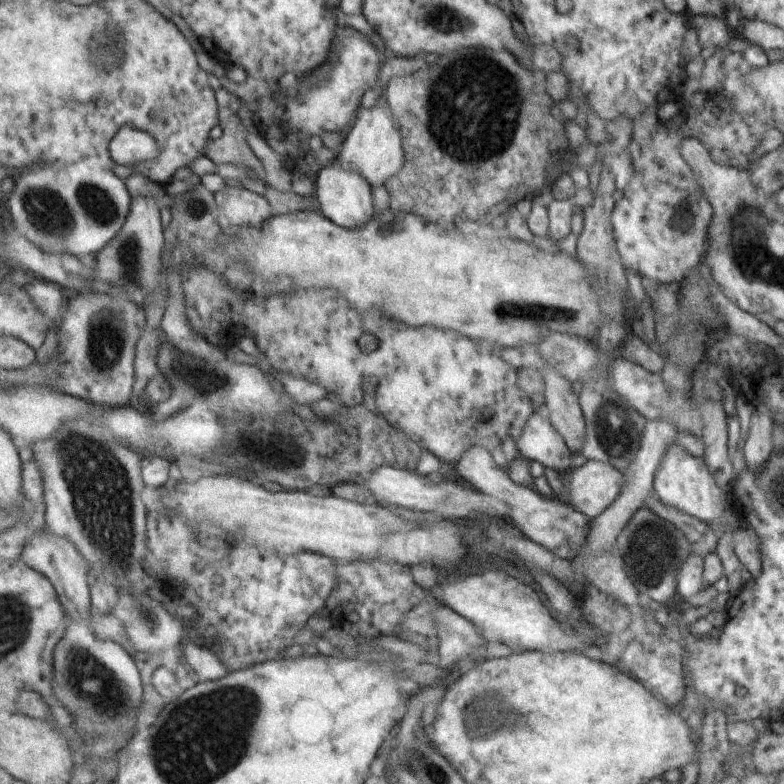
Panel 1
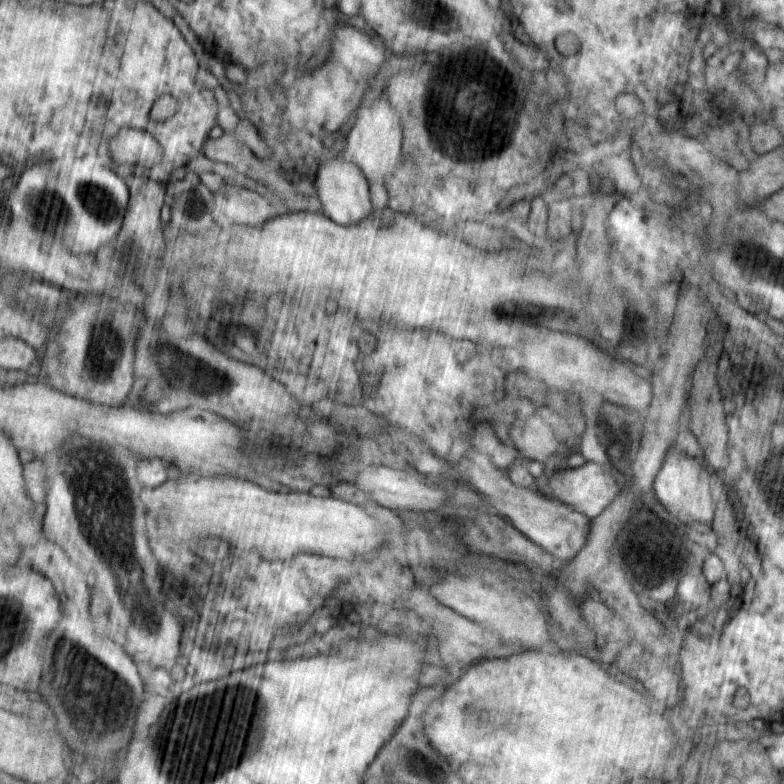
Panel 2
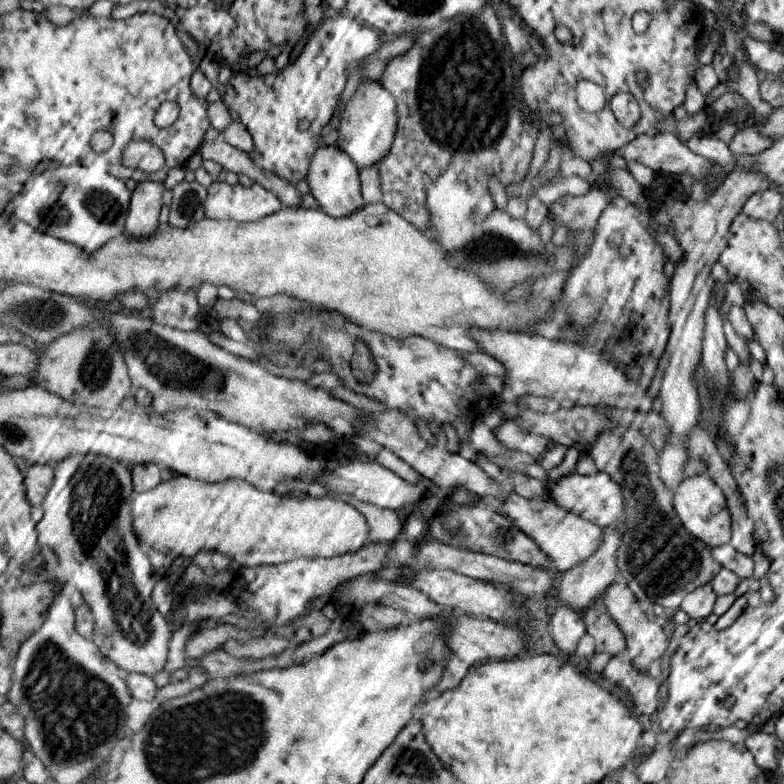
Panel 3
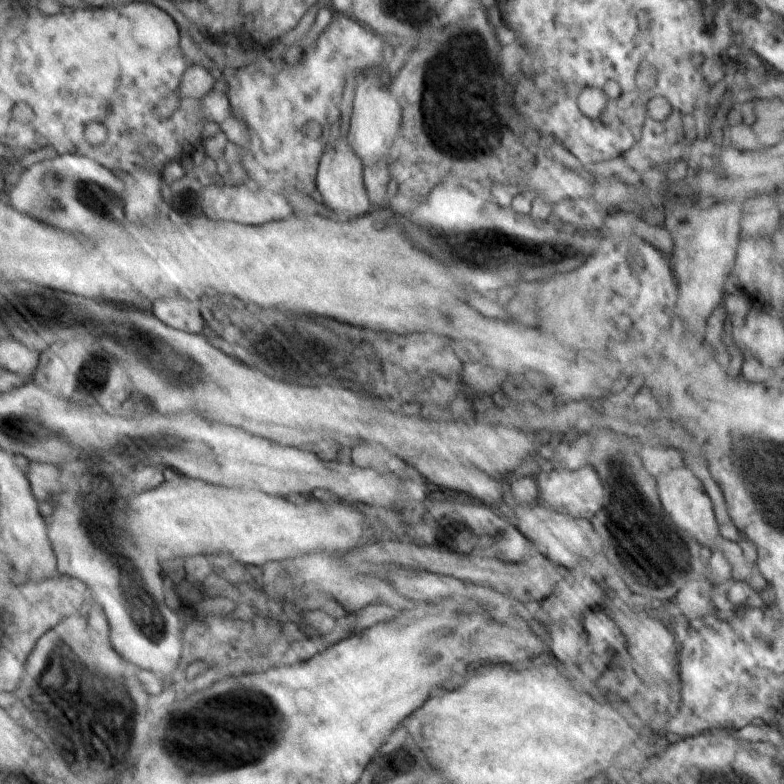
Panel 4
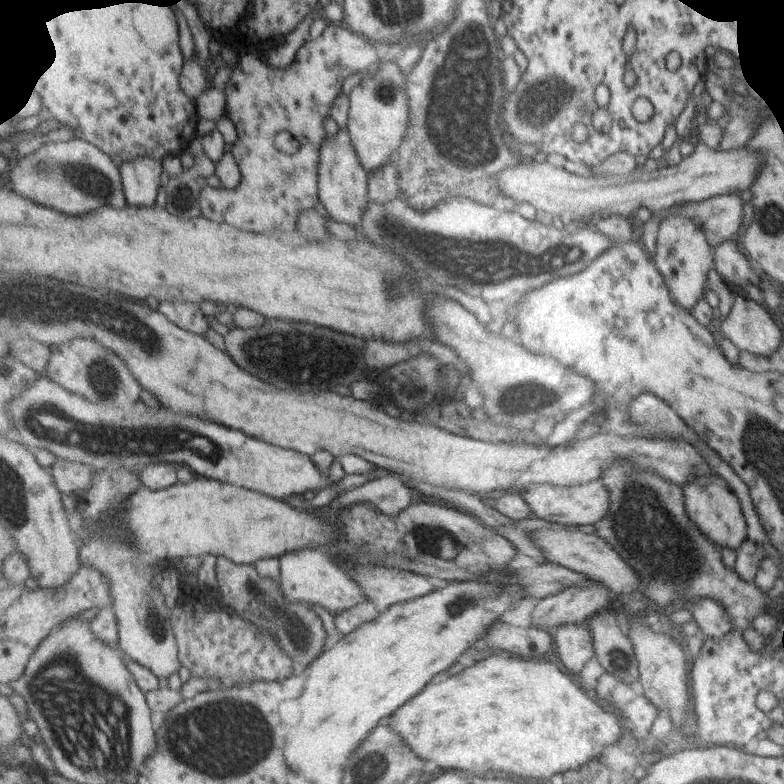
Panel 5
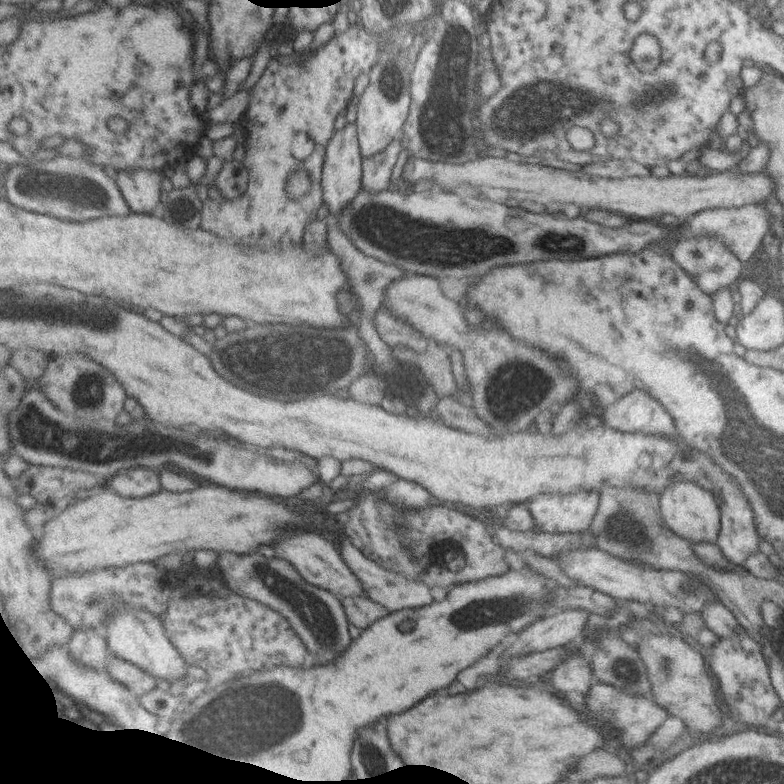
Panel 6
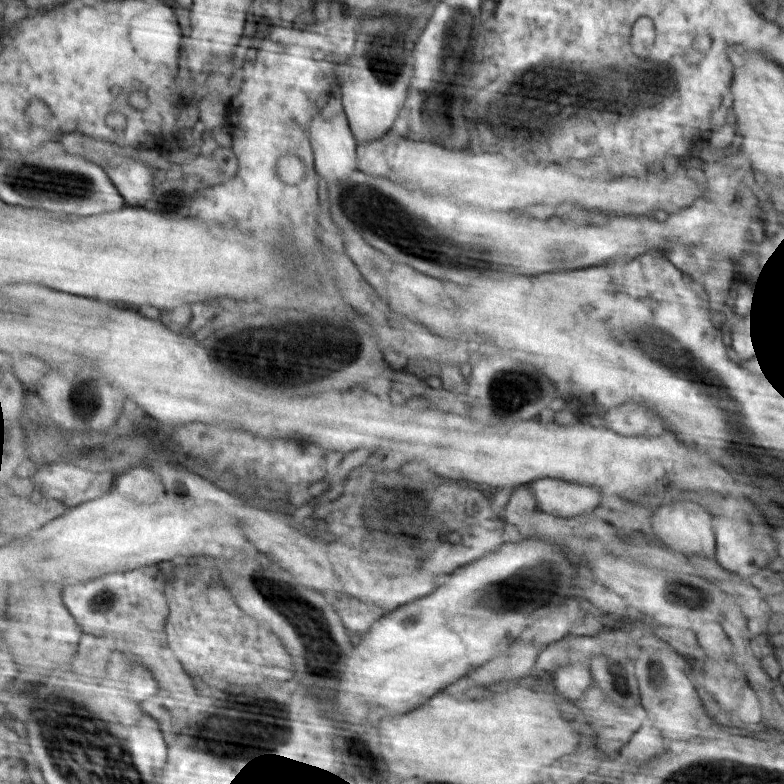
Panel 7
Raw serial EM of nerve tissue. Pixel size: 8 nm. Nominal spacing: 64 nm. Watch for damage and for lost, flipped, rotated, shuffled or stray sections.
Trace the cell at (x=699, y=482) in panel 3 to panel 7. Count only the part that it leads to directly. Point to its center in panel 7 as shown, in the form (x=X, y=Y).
(x=686, y=527)

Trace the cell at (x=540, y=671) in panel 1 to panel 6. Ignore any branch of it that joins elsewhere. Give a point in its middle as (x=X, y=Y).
(x=505, y=743)

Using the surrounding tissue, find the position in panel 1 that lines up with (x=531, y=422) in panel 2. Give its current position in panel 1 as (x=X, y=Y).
(x=531, y=422)

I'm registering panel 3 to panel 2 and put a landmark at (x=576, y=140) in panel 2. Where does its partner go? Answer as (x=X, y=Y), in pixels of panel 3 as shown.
(x=573, y=134)

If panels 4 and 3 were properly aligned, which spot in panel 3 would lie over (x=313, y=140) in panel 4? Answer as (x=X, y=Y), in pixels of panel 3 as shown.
(x=304, y=136)

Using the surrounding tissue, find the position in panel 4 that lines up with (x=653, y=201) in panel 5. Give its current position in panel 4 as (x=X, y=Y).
(x=671, y=202)

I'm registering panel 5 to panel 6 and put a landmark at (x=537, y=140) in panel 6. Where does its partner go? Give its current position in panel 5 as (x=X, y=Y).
(x=546, y=139)

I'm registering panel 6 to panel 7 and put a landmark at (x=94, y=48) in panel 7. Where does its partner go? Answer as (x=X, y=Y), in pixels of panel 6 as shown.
(x=91, y=55)

